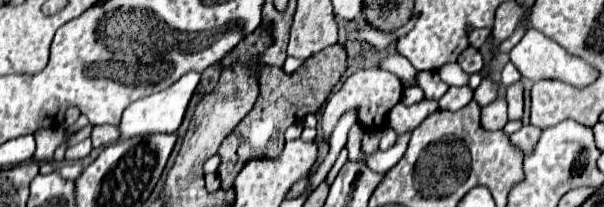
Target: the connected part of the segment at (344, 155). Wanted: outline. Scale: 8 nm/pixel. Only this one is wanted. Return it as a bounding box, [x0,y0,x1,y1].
[326,147,348,186]

